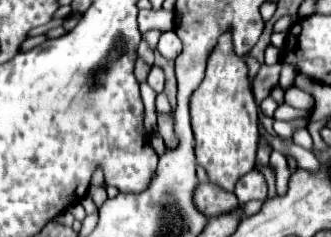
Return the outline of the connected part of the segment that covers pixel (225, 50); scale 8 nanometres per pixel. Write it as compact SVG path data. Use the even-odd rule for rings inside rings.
M221 35L213 49L205 79L191 97L191 125L195 133L195 159L207 171L209 183L223 191L233 191L239 177L255 167L257 155L257 103L253 99L247 65L243 57L233 53L231 37Z

